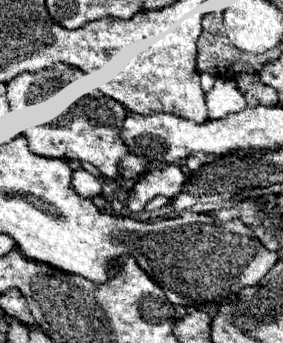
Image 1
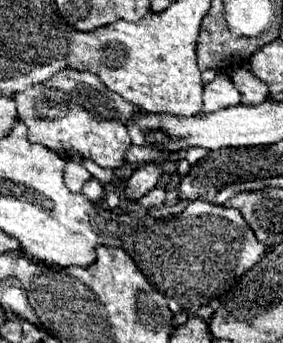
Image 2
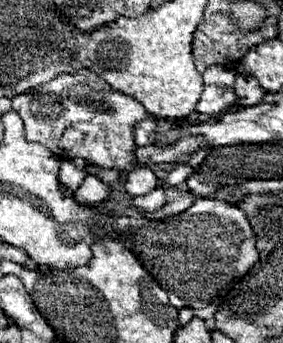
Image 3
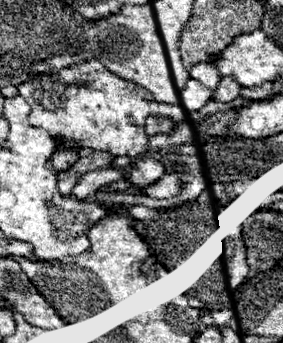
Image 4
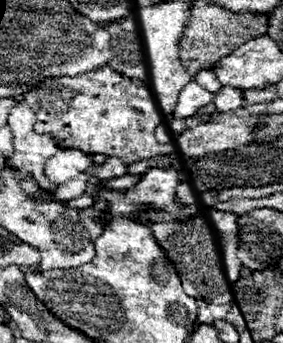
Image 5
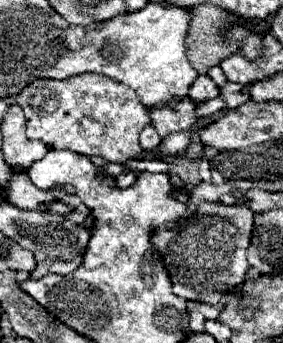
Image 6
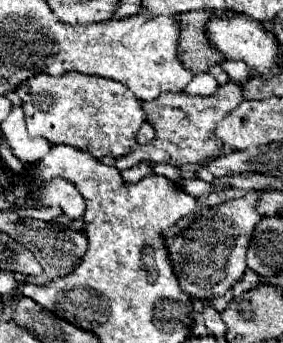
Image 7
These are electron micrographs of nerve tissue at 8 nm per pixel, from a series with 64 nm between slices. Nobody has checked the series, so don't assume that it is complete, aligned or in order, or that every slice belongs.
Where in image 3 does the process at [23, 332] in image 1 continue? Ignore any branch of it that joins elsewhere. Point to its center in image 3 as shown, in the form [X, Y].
[9, 338]

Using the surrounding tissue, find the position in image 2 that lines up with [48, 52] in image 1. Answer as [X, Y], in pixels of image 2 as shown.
[55, 57]

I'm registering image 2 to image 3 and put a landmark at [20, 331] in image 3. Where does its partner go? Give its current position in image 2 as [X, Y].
[18, 326]

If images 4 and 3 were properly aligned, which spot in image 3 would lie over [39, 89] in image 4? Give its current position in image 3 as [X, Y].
[34, 101]

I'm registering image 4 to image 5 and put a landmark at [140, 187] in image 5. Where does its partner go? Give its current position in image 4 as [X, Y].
[133, 178]

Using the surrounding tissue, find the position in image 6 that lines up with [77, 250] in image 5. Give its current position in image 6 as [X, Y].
[71, 252]

